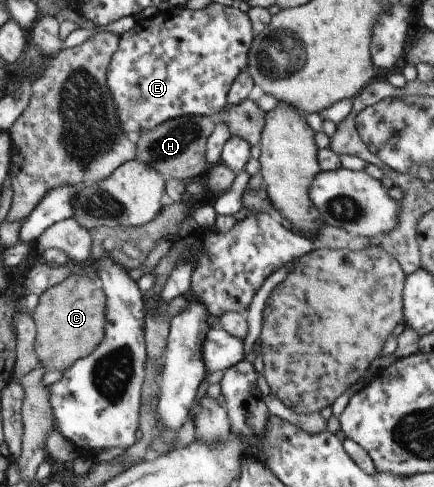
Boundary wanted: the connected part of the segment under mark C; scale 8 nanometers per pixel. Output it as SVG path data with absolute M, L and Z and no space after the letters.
M76 265L75 273L63 283L49 287L43 294L39 295L38 304L34 310L33 318L36 323L36 340L34 351L37 354L39 364L48 370L64 371L71 365L75 365L79 359L91 355L99 343L105 337L105 309L107 309L107 297L100 280L92 273L92 276L83 275L86 265Z

